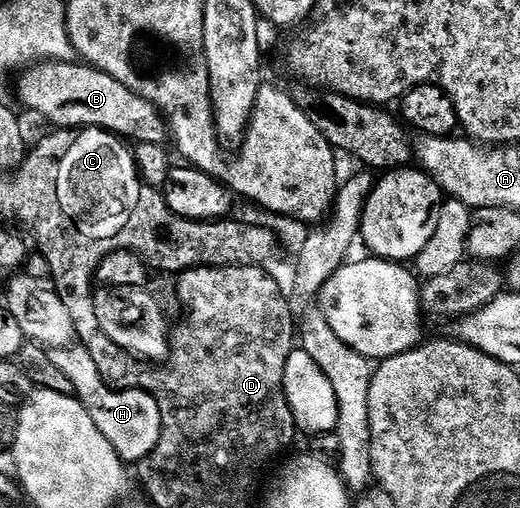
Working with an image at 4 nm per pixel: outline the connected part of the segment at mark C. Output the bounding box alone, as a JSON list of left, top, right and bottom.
[58,127,143,243]

